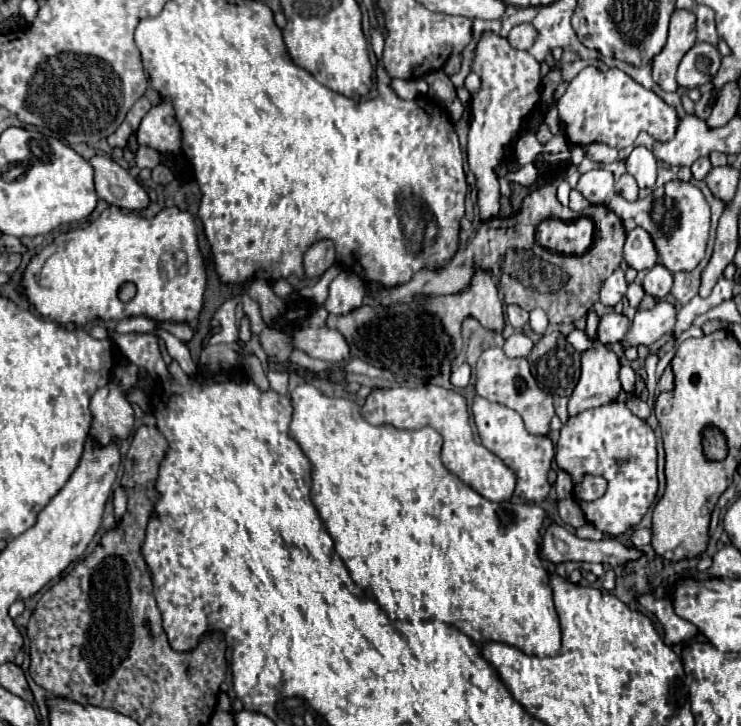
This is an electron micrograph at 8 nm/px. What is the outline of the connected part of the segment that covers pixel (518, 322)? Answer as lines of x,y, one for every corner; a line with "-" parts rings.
509,305
509,307
507,307
507,321
509,321
517,331
521,331
523,325
529,323
529,313
527,313
525,309
517,307
517,305
513,305
513,307

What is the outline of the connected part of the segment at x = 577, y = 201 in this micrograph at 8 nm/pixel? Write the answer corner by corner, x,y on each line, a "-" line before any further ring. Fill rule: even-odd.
572,189
569,196
569,207
577,212
581,213
583,209
588,207
590,203
582,196
582,194
576,189

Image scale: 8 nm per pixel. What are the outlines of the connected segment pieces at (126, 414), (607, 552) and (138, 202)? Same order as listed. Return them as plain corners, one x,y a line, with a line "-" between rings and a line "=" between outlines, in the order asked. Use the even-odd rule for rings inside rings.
125,361
121,365
115,367
113,371
113,379
95,391
95,395
91,397
91,413
93,413
93,423
91,423
91,437
97,439
101,445
107,445
113,437
117,439
127,439
131,429
133,429
133,407
127,401
129,391
133,389
133,385
139,379
139,367
133,365
131,361
=
551,525
547,529
541,547
541,557
553,563
589,561
617,567
627,561
635,561
643,555
643,551
619,543
615,537
607,537
601,541
579,539
577,535
569,533
565,527
559,525
=
95,155
89,163
95,169
95,191
99,199
125,209
145,209
149,205
149,197
137,179
133,179
113,159

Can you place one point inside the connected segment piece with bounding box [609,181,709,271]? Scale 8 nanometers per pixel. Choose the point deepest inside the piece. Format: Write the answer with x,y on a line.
681,231

